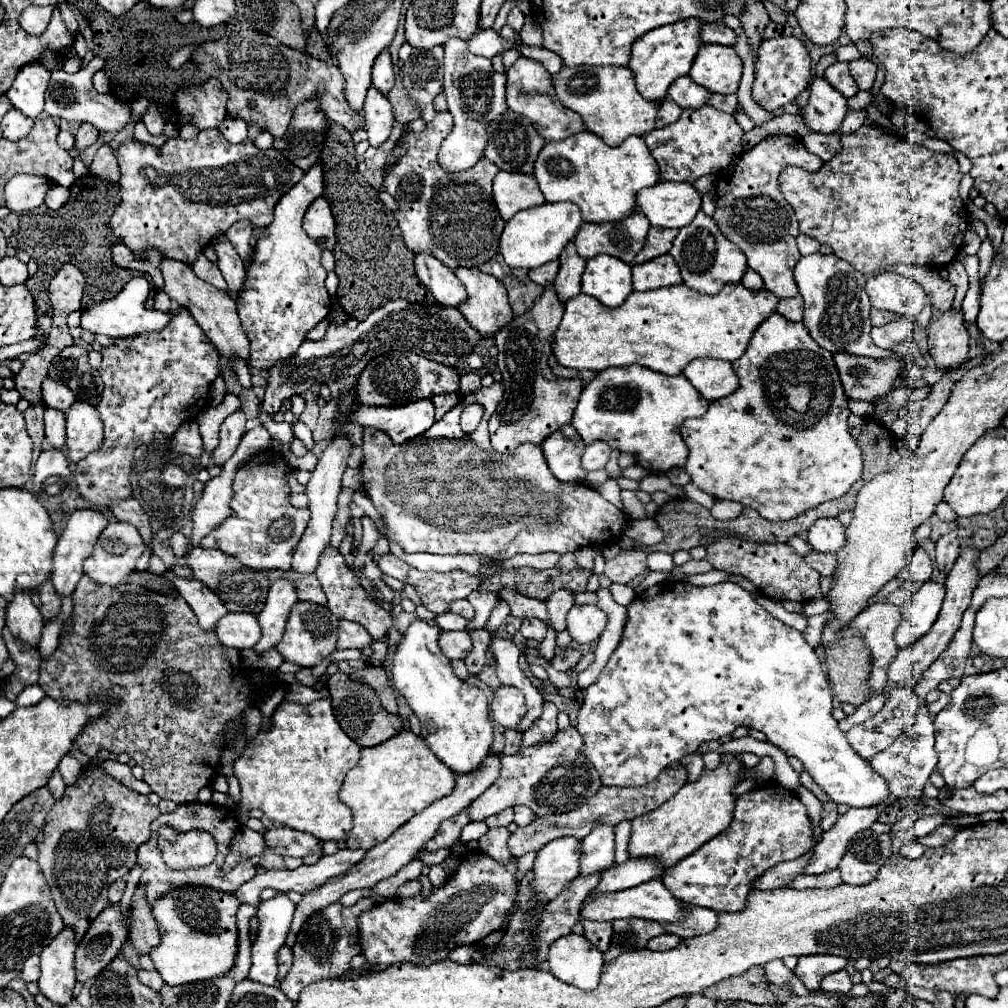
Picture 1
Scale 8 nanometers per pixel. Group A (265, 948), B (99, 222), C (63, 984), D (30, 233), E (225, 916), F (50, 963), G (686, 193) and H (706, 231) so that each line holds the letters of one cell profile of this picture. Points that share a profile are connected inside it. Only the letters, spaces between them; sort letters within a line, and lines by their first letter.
A
B D
C F
E
G
H

